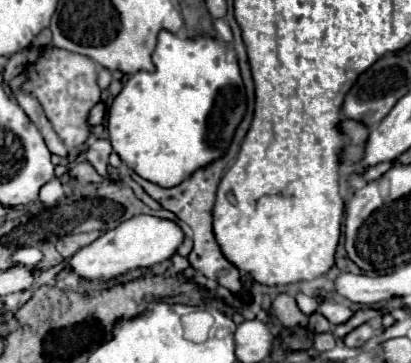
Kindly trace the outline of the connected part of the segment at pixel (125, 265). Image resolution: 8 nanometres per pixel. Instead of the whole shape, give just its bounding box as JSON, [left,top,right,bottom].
[67,214,185,282]

